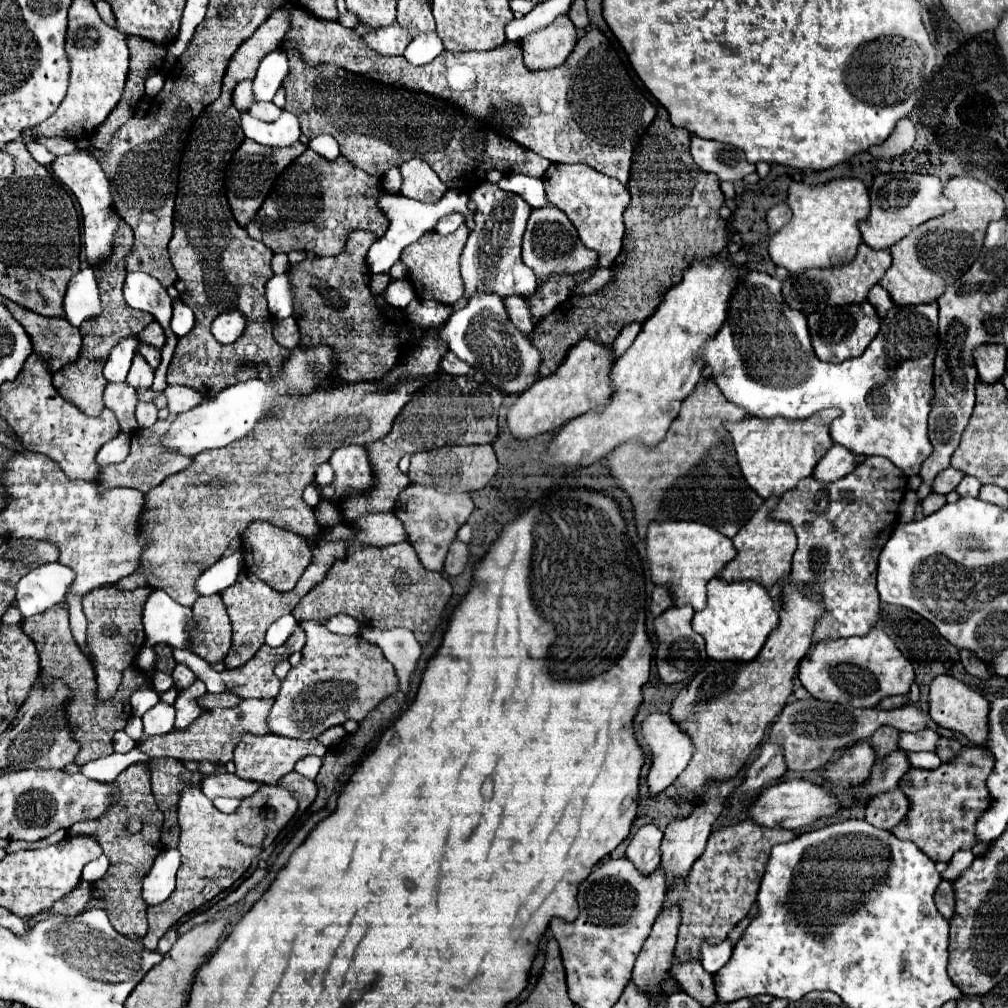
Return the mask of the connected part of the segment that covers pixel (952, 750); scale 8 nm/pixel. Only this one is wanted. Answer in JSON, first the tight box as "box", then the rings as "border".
{"box":[936,737,962,763],"border":[[[940,737],[940,743],[938,743],[938,749],[936,749],[936,755],[946,763],[950,759],[956,759],[960,755],[960,749],[962,745],[954,739],[946,739],[946,737]]]}

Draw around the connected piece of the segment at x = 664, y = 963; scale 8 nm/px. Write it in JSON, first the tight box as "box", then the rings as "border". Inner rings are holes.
{"box":[632,903,680,997],"border":[[[676,903],[664,905],[636,959],[632,979],[640,989],[650,991],[652,997],[660,995],[660,981],[668,973],[676,945],[678,925],[680,925],[680,907]]]}

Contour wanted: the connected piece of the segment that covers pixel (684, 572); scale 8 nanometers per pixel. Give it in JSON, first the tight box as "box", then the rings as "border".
{"box":[646,521,736,611],"border":[[[668,521],[652,523],[646,535],[646,557],[654,585],[664,585],[674,599],[674,605],[692,605],[694,611],[706,607],[706,585],[714,579],[726,563],[736,555],[728,537],[696,521]]]}

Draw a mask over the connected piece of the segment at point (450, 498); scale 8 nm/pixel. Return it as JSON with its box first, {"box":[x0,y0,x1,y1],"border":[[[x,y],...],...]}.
{"box":[394,485,474,571],"border":[[[408,485],[396,501],[394,513],[404,523],[404,529],[408,533],[408,543],[418,553],[422,565],[428,571],[444,571],[444,559],[446,553],[456,539],[456,531],[468,521],[470,513],[474,509],[474,503],[468,493],[438,493],[434,487],[428,485]]]}

